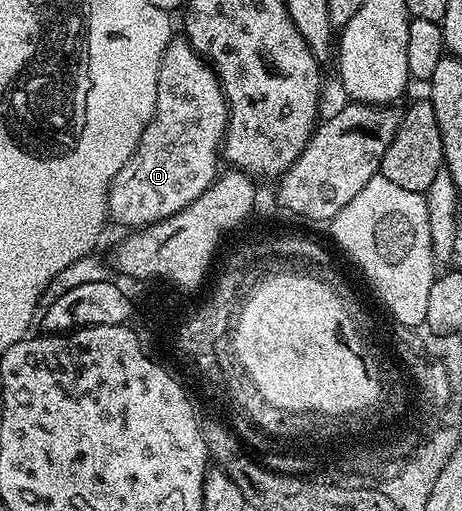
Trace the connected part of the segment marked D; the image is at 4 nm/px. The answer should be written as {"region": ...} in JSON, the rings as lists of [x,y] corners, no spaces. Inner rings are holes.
{"region":[[[186,38],[172,39],[168,44],[165,54],[161,58],[161,70],[157,78],[157,102],[155,103],[155,113],[150,122],[145,126],[145,130],[141,134],[139,144],[135,147],[135,153],[129,158],[129,162],[117,174],[117,178],[111,183],[107,189],[107,211],[110,219],[115,220],[119,224],[124,224],[124,229],[138,230],[146,228],[147,225],[169,218],[173,214],[177,214],[177,210],[181,210],[185,206],[189,206],[189,202],[193,202],[197,197],[215,181],[217,169],[215,167],[221,164],[220,148],[223,143],[224,136],[227,135],[227,100],[223,96],[223,91],[219,85],[219,77],[215,75],[214,68],[203,59],[199,53],[193,50],[193,46]]]}

